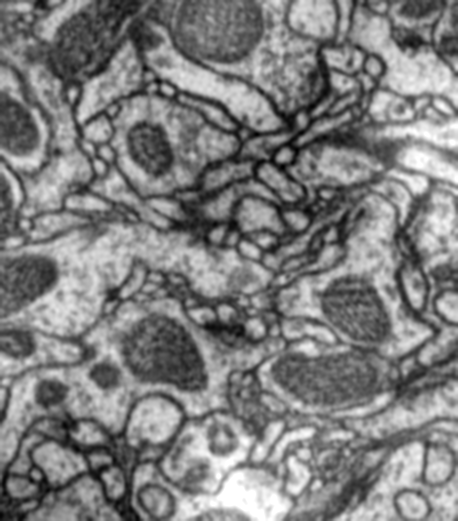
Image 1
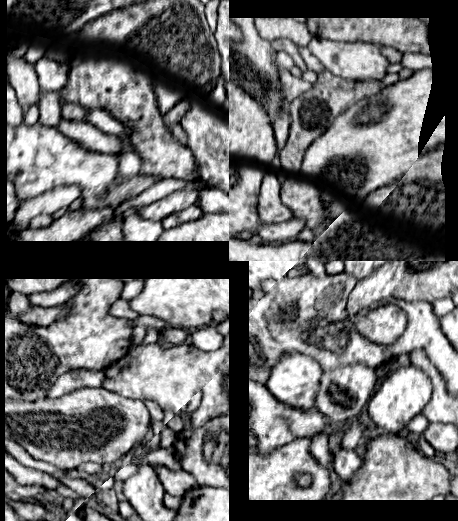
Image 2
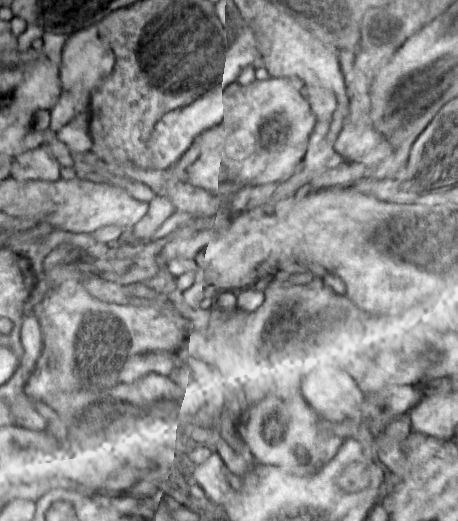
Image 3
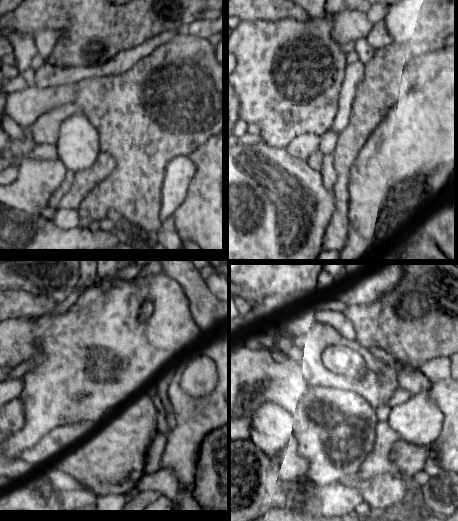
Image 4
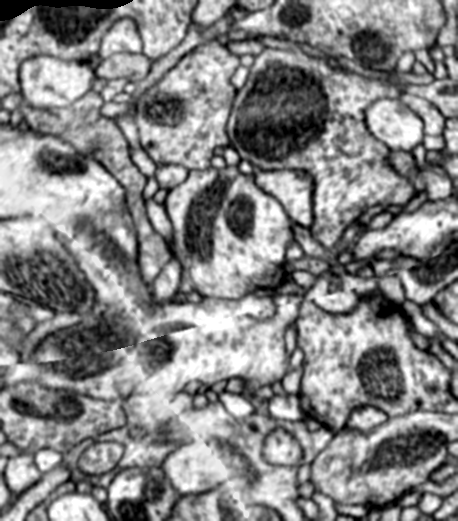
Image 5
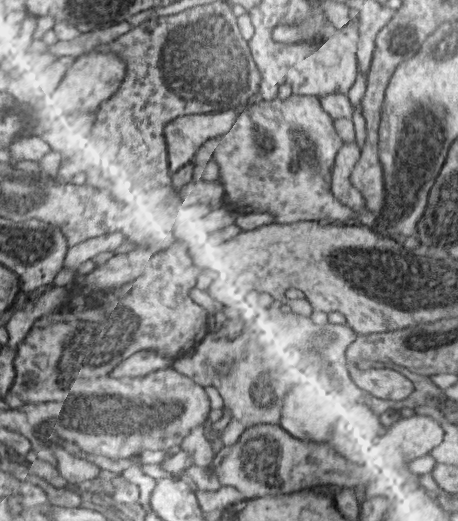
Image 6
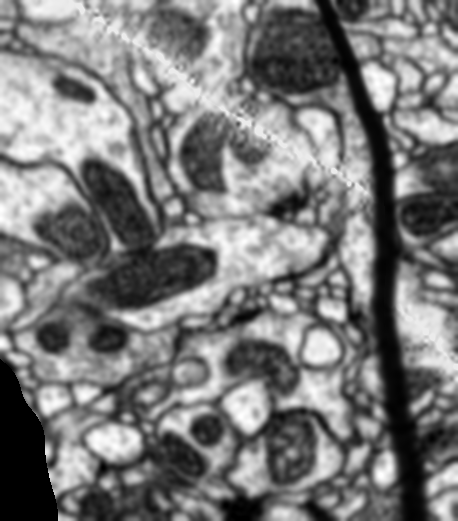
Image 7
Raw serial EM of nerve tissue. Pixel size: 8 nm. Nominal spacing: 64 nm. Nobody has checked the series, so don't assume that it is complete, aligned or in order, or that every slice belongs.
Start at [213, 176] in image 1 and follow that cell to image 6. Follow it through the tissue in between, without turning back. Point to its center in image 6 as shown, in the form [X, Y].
[202, 61]

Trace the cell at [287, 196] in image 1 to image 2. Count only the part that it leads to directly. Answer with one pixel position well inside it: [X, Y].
[132, 165]

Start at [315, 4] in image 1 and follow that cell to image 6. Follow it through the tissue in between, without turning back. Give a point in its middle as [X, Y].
[95, 76]

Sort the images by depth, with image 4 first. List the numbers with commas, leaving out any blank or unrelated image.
4, 7, 5, 6, 2, 3, 1

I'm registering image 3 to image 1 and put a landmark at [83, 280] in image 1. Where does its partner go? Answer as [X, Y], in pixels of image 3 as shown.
[359, 252]

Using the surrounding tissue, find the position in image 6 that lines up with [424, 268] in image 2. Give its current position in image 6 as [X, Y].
[429, 350]

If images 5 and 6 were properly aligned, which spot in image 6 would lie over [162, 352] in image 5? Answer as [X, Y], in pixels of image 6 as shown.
[329, 262]

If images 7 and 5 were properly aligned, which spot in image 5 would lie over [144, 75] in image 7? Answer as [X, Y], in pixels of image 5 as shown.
[139, 149]

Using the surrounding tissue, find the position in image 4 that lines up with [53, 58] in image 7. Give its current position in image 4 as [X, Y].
[431, 49]

